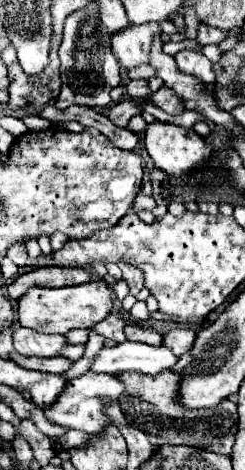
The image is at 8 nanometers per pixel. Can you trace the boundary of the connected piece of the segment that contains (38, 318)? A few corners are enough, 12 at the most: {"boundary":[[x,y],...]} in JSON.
{"boundary":[[104,279],[30,289],[22,327],[40,333],[90,329],[112,311]]}

